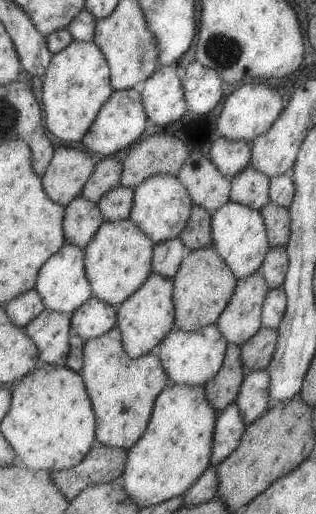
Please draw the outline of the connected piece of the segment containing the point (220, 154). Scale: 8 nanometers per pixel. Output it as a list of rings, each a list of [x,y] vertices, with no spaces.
[[[220,136],[206,151],[215,167],[229,179],[251,166],[251,144]]]

